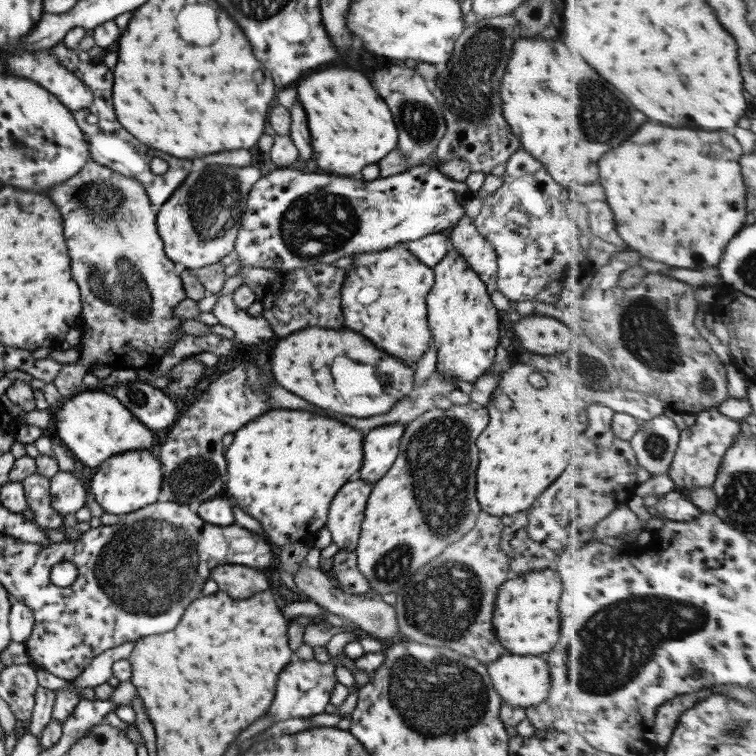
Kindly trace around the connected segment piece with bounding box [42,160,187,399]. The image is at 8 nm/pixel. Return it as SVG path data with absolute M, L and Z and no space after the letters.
M87 161L73 176L67 178L62 183L47 187L42 191L49 198L51 202L57 206L61 218L63 218L63 236L65 236L65 244L69 248L69 258L71 258L71 276L73 280L77 282L79 286L79 292L81 292L81 312L79 318L81 319L81 336L78 345L78 359L75 362L65 364L61 368L61 372L57 374L57 378L52 381L53 386L57 389L60 396L63 399L70 398L75 395L79 384L83 376L86 375L89 368L92 366L107 365L111 370L115 368L127 368L127 369L143 369L156 366L161 356L169 351L172 345L179 340L181 335L177 334L177 328L183 320L178 317L173 317L171 311L181 302L185 297L181 281L177 274L178 267L175 266L167 256L165 256L162 246L161 238L157 235L156 229L156 211L158 205L152 205L149 202L148 196L144 191L144 188L135 179L131 177L123 176L118 172L113 172L110 168L101 166L95 161Z

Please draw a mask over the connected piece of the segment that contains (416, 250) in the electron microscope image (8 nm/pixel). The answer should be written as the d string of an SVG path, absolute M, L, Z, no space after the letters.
M444 232L423 236L405 244L405 248L418 262L432 268L448 252L448 237Z

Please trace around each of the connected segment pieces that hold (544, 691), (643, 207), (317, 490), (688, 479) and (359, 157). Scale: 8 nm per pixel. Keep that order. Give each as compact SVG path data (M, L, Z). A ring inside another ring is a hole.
M505 654L487 664L487 674L502 702L514 707L532 707L546 699L550 687L549 667L542 656L513 656Z
M643 124L637 136L601 158L601 184L615 212L619 234L651 260L697 271L718 267L731 240L747 225L748 188L739 164L743 150L738 138L729 132Z
M269 410L234 432L224 459L227 480L223 492L227 490L237 506L255 518L267 538L280 547L325 524L331 498L361 466L361 432L303 410Z
M718 407L696 414L696 423L682 431L682 437L668 475L683 491L701 486L712 487L717 480L724 456L741 434L741 421L719 412Z
M331 66L319 72L311 72L297 80L297 98L307 116L307 128L313 144L313 167L318 172L359 176L363 166L376 164L396 147L398 134L393 118L371 88L369 80L349 68Z

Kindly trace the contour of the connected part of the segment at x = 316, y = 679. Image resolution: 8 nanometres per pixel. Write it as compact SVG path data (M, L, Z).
M296 658L289 661L281 672L278 672L277 686L273 702L267 710L267 716L273 720L273 724L289 718L306 718L324 712L323 708L329 702L331 689L336 685L333 675L334 664L332 662L317 662L316 660L299 661Z

